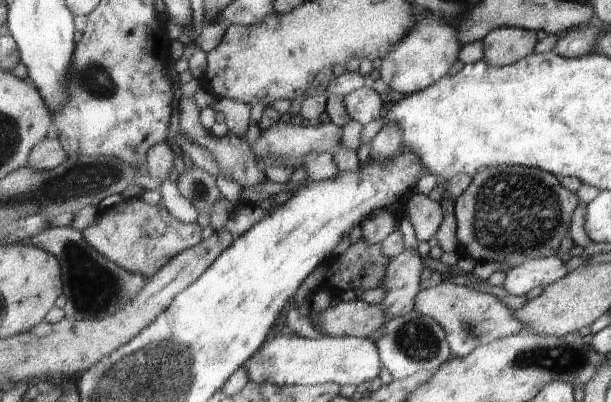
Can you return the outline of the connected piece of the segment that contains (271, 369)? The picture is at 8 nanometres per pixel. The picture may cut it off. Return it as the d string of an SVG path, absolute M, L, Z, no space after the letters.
M283 331L282 335L269 339L243 369L249 381L272 383L280 386L314 386L335 383L337 385L363 385L382 377L384 365L380 358L378 345L371 338L357 336L321 336L306 338L294 332Z

